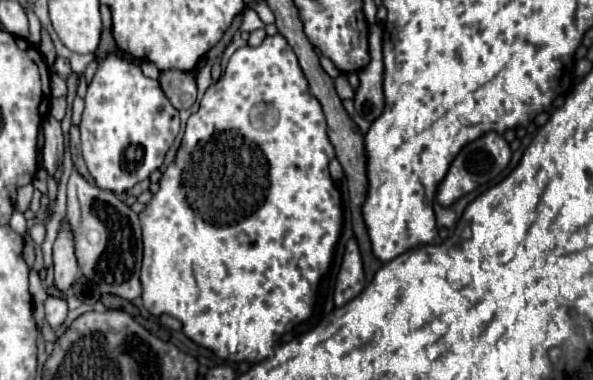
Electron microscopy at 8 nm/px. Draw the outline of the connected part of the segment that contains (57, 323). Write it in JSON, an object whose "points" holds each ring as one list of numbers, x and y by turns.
{"points":[[48,296,48,300,44,302,44,308,46,308,46,322,50,324,52,330,58,330,64,324,66,314,68,314,66,302,62,298]]}

